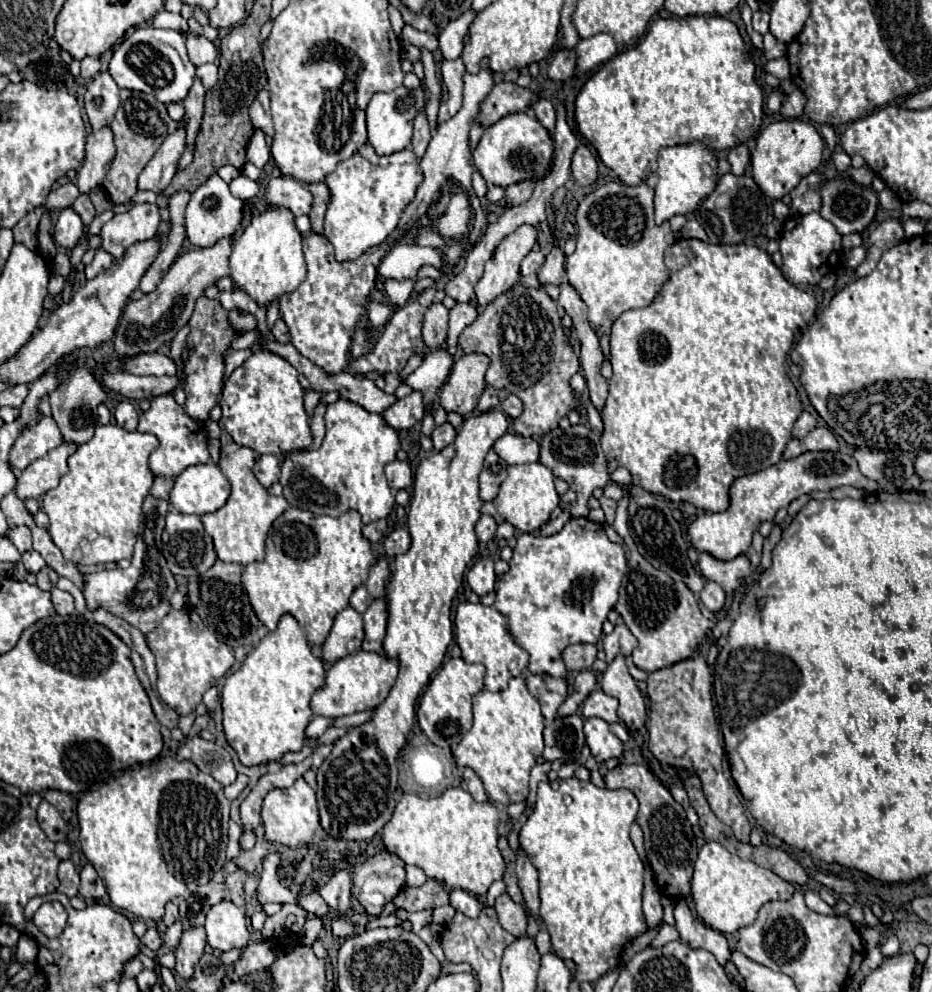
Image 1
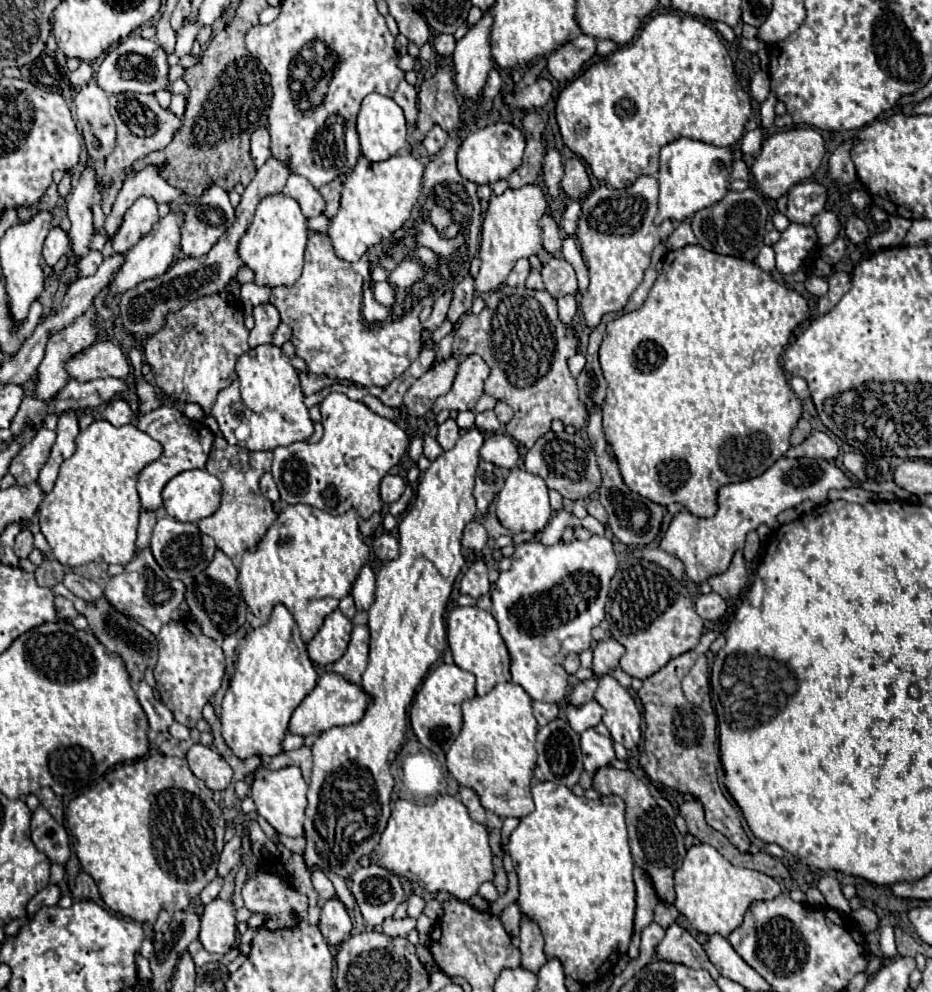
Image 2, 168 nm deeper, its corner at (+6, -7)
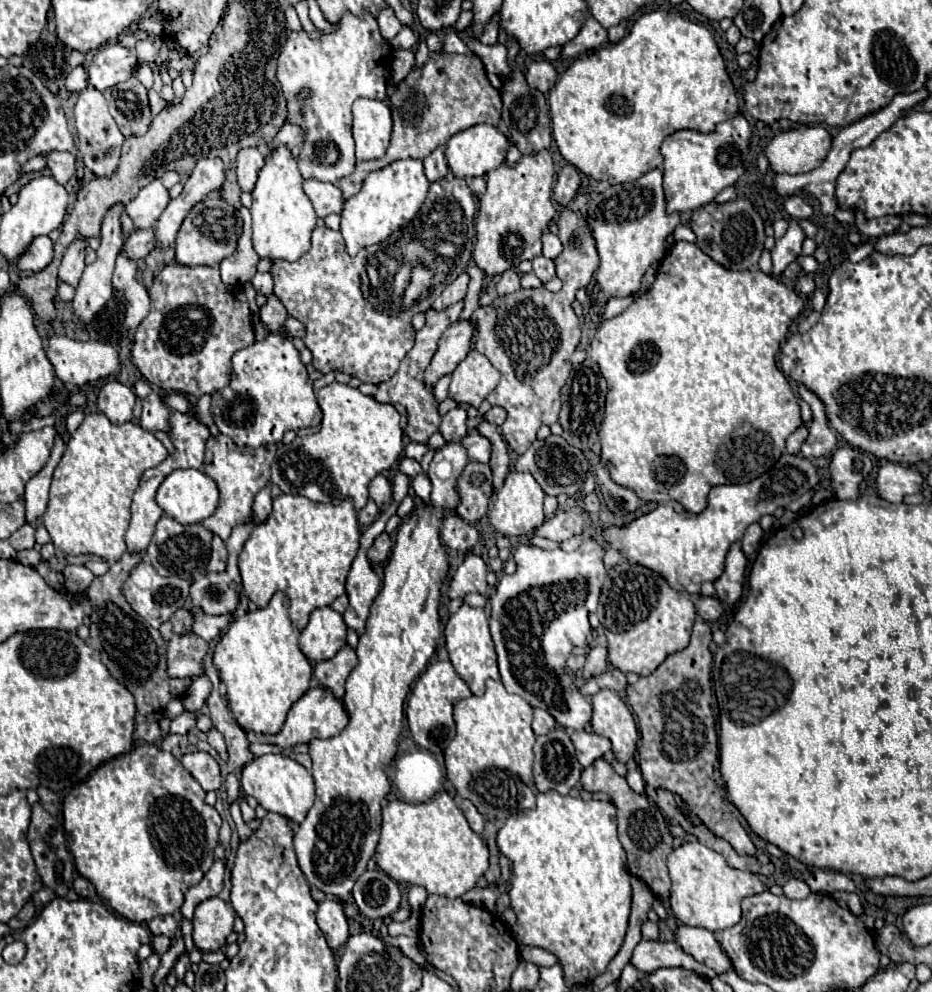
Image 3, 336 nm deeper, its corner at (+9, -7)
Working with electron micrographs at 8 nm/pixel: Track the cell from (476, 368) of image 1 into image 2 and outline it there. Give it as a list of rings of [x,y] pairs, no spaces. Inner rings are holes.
[[[469,355],[467,359],[463,359],[451,391],[435,401],[433,413],[437,415],[441,409],[449,411],[473,409],[479,397],[483,395],[483,383],[489,377],[489,371],[491,369],[479,355]]]

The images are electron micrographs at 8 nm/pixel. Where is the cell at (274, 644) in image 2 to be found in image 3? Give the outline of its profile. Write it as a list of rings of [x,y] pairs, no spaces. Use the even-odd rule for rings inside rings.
[[[276,593],[264,609],[246,613],[230,623],[214,651],[214,665],[226,683],[226,701],[234,721],[256,735],[280,733],[286,713],[310,687],[312,665],[298,647],[300,631],[288,617],[288,597]]]

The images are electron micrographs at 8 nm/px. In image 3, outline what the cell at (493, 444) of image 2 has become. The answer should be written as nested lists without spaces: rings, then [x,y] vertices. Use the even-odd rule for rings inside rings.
[[[470,431],[464,439],[462,445],[468,449],[468,459],[470,461],[480,461],[480,463],[488,463],[490,461],[490,453],[492,453],[492,445],[486,437],[482,437],[478,431]]]

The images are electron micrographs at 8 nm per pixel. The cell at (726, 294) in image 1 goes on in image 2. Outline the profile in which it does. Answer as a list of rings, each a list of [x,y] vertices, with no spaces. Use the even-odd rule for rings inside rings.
[[[701,245],[669,251],[643,307],[613,319],[599,349],[609,385],[601,409],[603,429],[625,485],[663,507],[681,503],[697,517],[711,517],[717,511],[719,487],[757,477],[785,455],[791,447],[791,431],[801,417],[801,399],[797,405],[779,357],[807,311],[805,297],[777,283],[755,263],[713,253]]]

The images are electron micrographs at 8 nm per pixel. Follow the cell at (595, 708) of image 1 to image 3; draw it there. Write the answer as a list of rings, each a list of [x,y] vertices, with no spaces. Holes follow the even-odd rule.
[[[586,539],[570,553],[520,545],[514,551],[516,573],[500,577],[496,593],[490,597],[490,631],[506,691],[520,695],[532,707],[546,705],[562,727],[576,731],[590,723],[592,703],[580,695],[564,667],[574,647],[586,647],[588,615],[596,613],[600,589],[608,575],[602,557],[604,549],[594,539]]]

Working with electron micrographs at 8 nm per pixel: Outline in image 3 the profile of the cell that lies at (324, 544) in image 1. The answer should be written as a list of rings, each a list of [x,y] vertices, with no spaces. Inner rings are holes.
[[[282,493],[274,499],[274,509],[268,515],[268,519],[252,529],[248,541],[244,543],[244,549],[238,555],[242,589],[248,595],[248,599],[256,603],[256,607],[266,607],[276,591],[284,591],[290,599],[292,625],[302,631],[308,625],[310,613],[314,609],[326,607],[336,597],[344,595],[346,575],[358,553],[358,547],[360,547],[360,529],[352,499],[346,499],[342,505],[324,505],[324,503],[314,503],[306,497]]]

